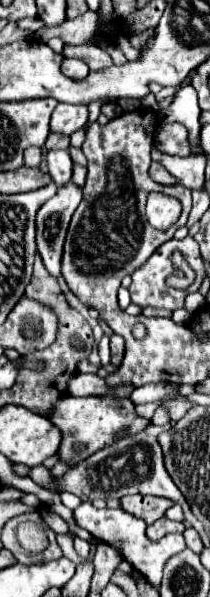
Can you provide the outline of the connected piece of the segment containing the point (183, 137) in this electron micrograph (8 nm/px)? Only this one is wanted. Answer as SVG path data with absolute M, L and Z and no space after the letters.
M160 123L160 151L166 155L178 155L178 157L190 157L192 145L188 139L186 127L180 123Z

